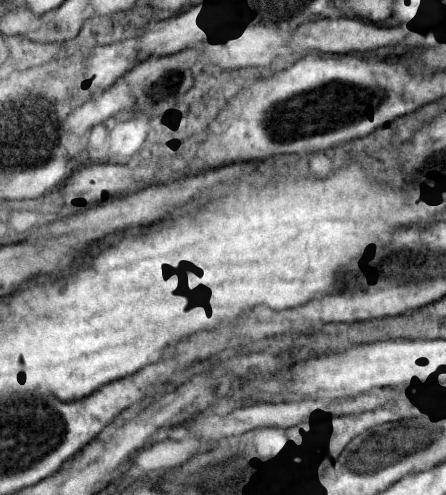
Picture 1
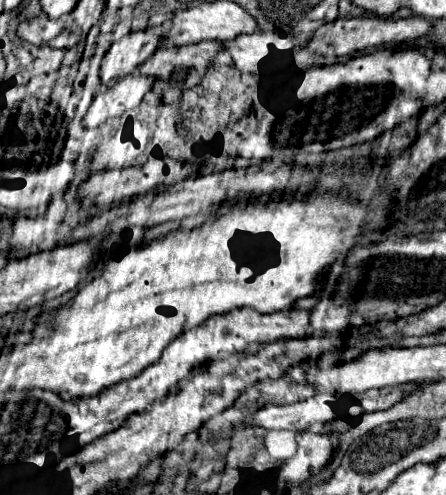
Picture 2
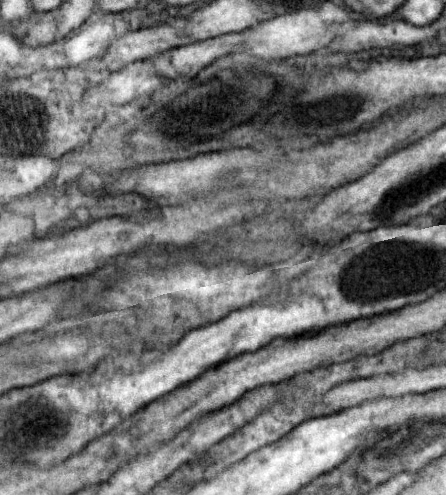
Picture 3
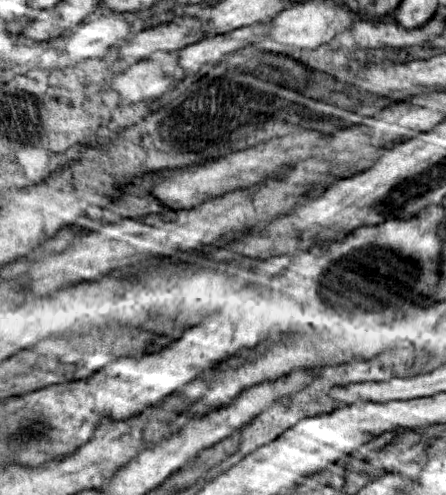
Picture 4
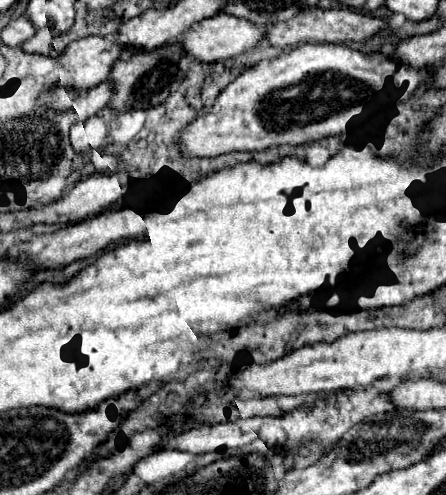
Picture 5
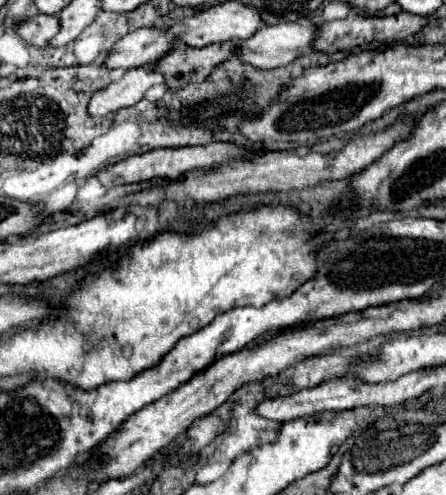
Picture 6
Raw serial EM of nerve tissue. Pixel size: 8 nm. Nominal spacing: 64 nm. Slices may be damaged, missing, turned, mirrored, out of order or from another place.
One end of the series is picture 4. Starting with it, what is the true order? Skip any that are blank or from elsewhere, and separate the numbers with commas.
4, 3, 6, 2, 1, 5

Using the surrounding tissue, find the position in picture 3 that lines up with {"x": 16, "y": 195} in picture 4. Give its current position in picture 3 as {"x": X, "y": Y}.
{"x": 9, "y": 202}

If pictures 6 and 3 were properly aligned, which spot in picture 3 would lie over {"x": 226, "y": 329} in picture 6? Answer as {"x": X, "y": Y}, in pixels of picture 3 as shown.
{"x": 242, "y": 326}

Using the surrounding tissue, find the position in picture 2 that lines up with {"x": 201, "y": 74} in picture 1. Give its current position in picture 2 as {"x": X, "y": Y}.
{"x": 205, "y": 73}

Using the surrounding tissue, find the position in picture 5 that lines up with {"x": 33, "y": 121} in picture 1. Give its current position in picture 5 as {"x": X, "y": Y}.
{"x": 38, "y": 131}

